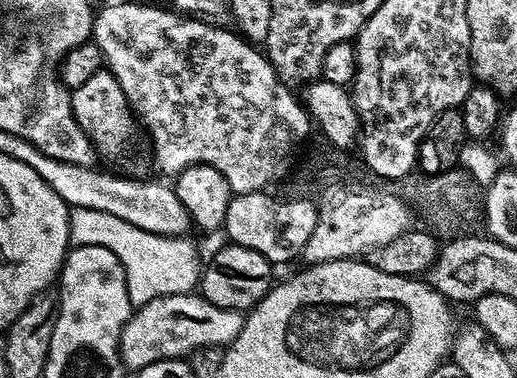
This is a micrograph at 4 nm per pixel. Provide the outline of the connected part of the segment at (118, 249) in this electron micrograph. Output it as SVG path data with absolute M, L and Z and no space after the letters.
M71 208L68 213L68 241L71 246L108 247L124 267L131 306L177 293L193 293L199 288L204 268L198 249L189 236L165 237L140 230L115 215L103 211Z

